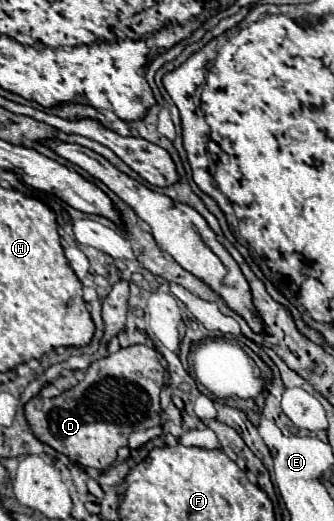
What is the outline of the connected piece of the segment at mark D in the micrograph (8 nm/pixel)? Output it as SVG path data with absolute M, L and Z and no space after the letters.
M134 344L92 362L84 380L60 396L34 396L24 404L24 416L40 442L80 466L92 466L102 472L114 464L116 452L128 444L130 432L160 424L162 388L164 368L158 360L158 352L150 346Z

